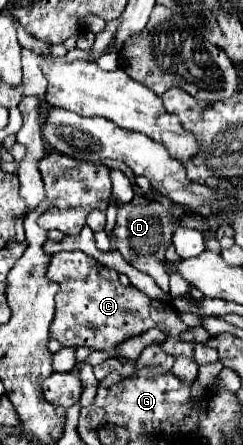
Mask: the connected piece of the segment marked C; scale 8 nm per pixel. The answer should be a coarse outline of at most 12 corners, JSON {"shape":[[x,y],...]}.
{"shape":[[86,253],[52,255],[52,339],[106,349],[152,327],[192,357],[188,327]]}

